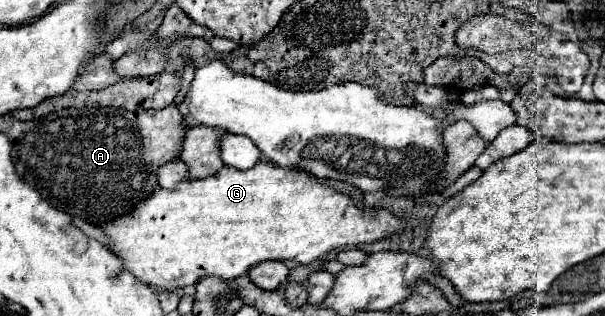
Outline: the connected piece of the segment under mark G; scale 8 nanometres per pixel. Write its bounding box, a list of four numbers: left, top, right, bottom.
[99,164,405,290]

